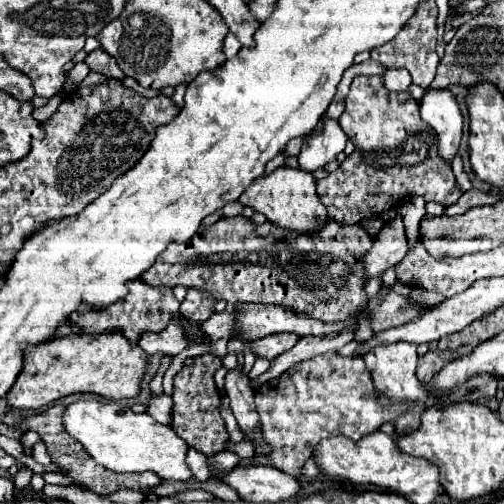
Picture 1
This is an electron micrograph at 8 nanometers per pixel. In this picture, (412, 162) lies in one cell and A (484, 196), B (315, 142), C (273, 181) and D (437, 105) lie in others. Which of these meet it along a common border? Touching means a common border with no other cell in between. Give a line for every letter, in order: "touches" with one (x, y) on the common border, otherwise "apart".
A: touches (455, 202)
B: touches (342, 129)
C: touches (321, 201)
D: touches (437, 146)

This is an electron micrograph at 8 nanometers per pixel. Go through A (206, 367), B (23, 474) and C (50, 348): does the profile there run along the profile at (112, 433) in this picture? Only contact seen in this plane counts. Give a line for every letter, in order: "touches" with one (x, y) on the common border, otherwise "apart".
A: touches (179, 436)
B: apart
C: touches (105, 399)

